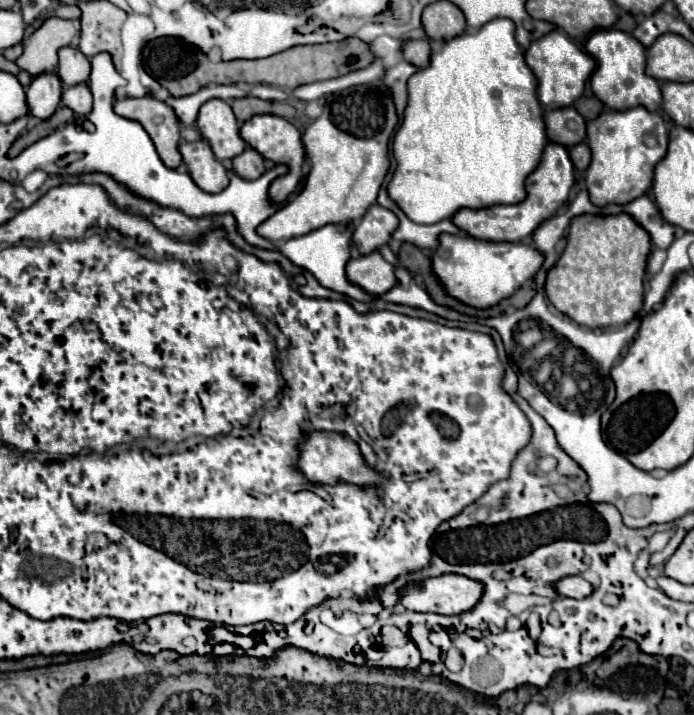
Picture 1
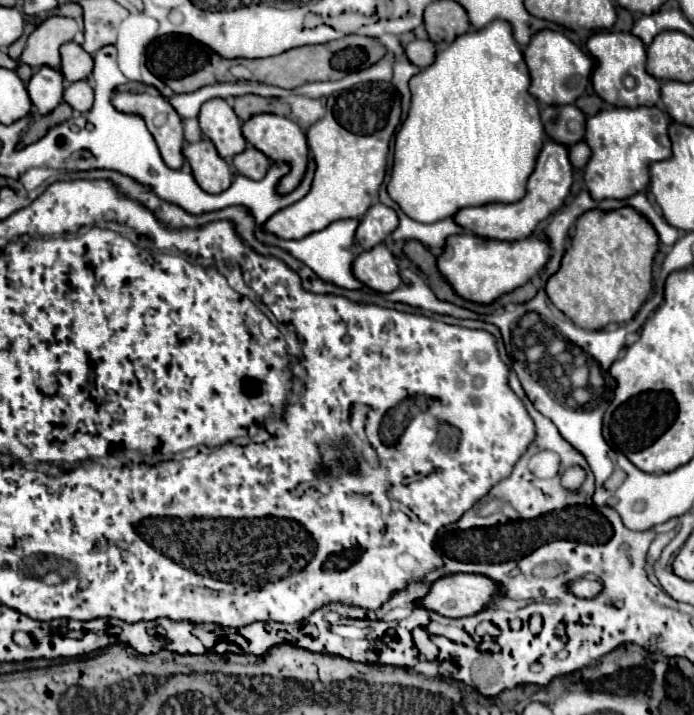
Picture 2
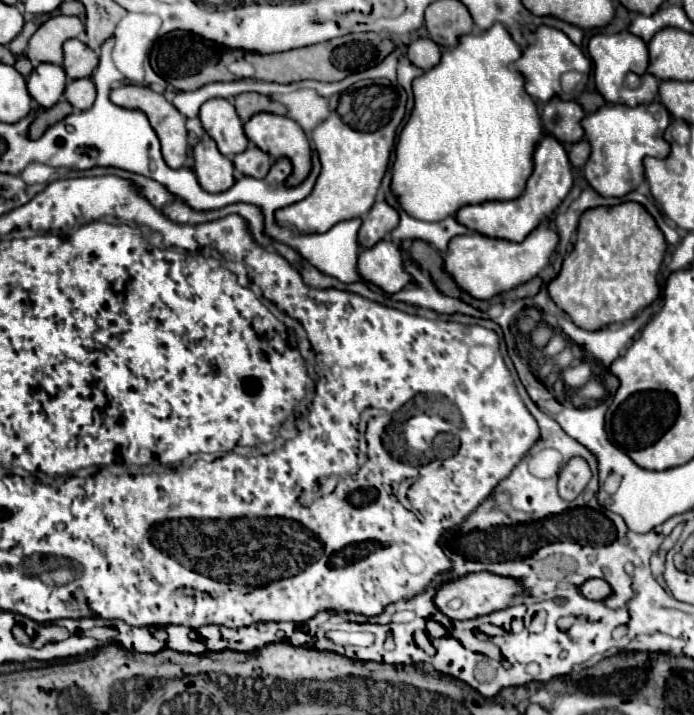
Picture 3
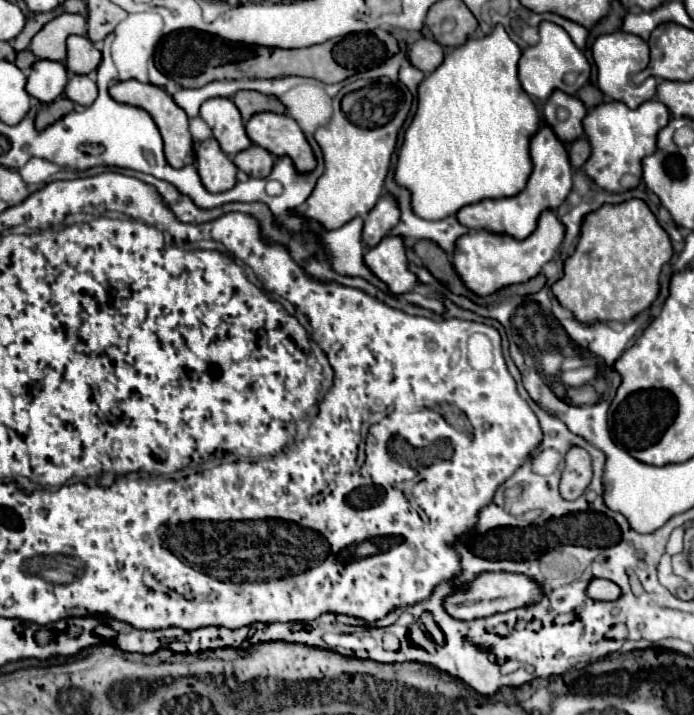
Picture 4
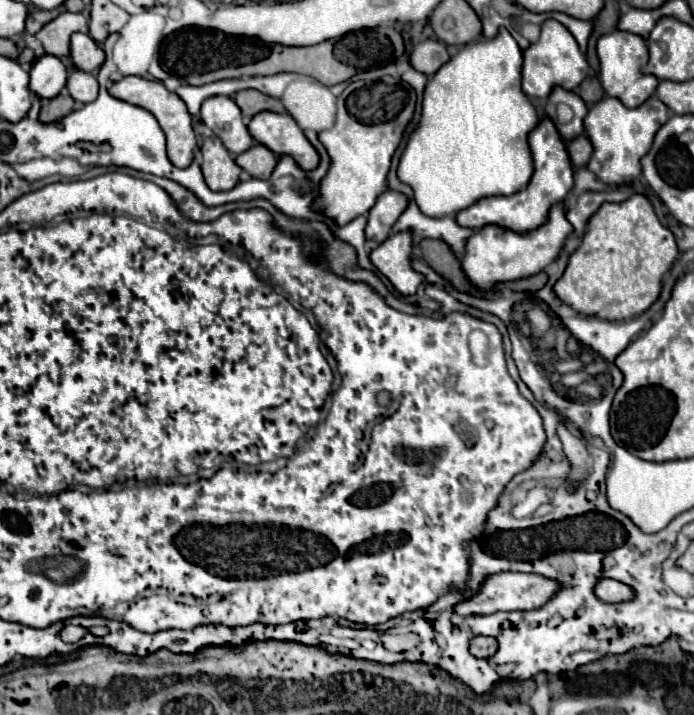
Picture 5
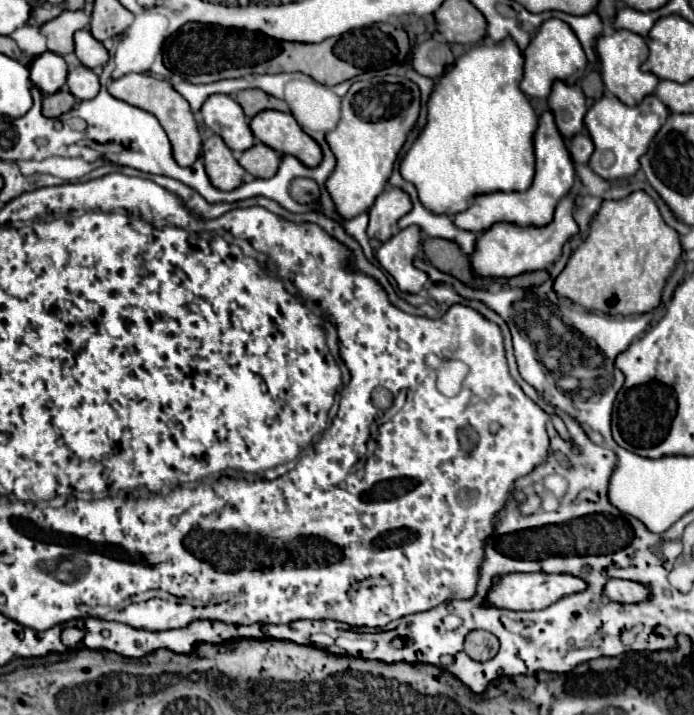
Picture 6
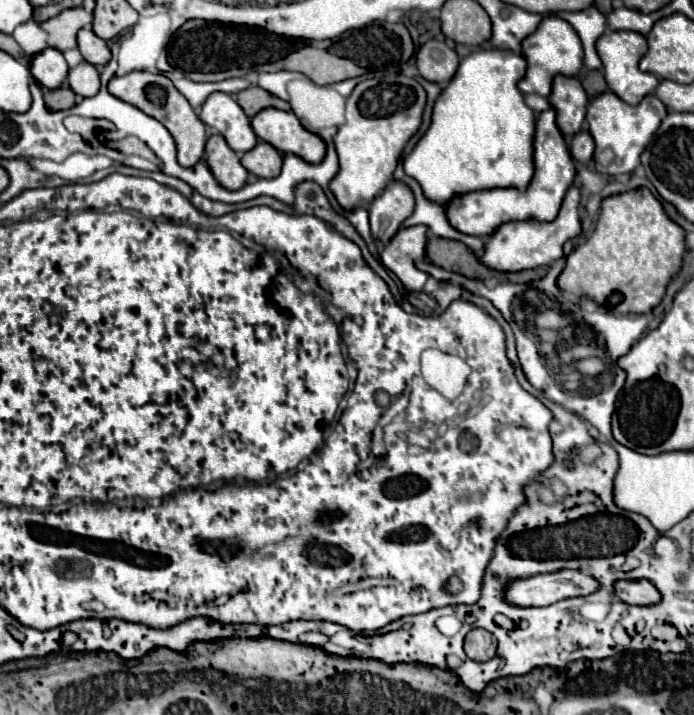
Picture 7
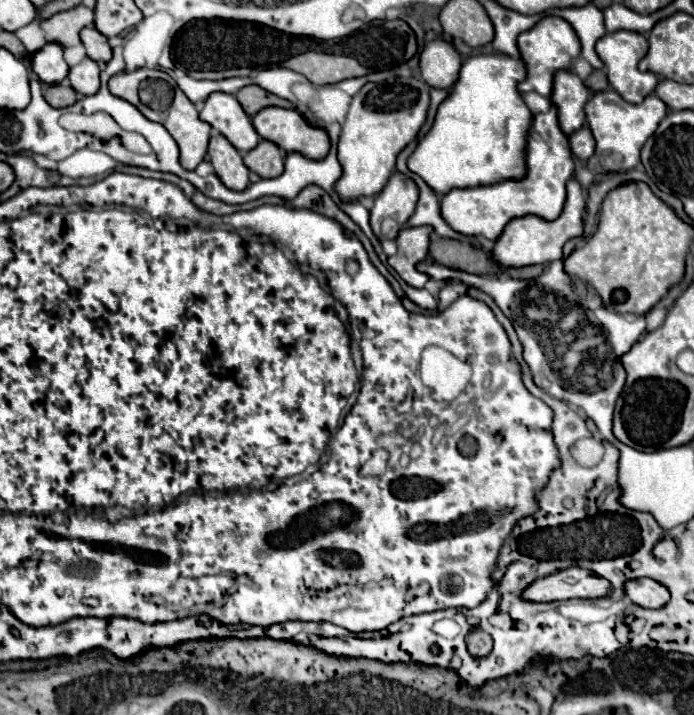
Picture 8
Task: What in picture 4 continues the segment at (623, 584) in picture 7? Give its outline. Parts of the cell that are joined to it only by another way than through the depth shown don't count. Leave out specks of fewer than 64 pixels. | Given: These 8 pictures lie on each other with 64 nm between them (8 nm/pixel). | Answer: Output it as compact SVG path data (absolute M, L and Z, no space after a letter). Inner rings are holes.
M594 578L590 580L586 594L592 600L618 600L620 596L620 588L616 584L612 584L610 580L602 580L602 578Z

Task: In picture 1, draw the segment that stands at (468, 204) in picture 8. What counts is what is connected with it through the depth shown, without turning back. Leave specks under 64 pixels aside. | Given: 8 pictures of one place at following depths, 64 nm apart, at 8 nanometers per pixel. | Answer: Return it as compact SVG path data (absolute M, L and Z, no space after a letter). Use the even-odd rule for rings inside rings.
M548 144L542 156L540 166L526 178L526 200L514 206L490 206L482 210L460 210L454 214L452 222L464 230L468 236L476 240L490 240L490 242L520 242L522 238L530 236L544 220L548 220L566 200L574 182L574 166L568 156L568 150L560 144Z

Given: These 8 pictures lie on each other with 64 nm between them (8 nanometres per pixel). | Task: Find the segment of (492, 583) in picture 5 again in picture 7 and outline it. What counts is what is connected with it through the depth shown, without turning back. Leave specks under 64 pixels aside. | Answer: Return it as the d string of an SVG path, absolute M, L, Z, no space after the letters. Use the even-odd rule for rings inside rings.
M560 570L510 580L504 590L504 600L518 608L550 606L564 598L592 594L598 586L600 584L592 576L584 576L578 570Z

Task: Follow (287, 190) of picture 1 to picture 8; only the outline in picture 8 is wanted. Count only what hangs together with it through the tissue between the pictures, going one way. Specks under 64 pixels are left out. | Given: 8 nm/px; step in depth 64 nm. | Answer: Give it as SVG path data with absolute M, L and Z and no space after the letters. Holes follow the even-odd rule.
M264 108L254 118L256 132L286 152L300 152L310 160L322 160L330 150L328 134L312 128L296 110Z

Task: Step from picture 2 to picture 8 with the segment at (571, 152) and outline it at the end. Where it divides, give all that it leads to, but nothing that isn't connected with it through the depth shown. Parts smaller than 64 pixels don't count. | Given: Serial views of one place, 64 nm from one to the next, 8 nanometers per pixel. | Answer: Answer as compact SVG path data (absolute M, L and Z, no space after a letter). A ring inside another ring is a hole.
M580 128L576 130L572 136L570 136L570 148L572 148L572 154L580 160L588 160L592 154L594 154L594 136L590 132L590 128Z

